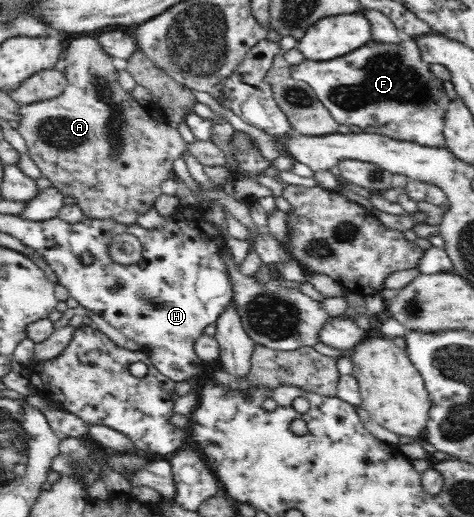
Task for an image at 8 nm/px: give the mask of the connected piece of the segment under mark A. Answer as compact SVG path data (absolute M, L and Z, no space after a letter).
M91 36L77 37L71 40L65 51L66 69L64 75L68 83L64 87L64 91L59 96L50 99L43 99L39 102L31 104L20 104L17 110L17 120L19 122L18 132L25 139L28 155L37 164L42 171L43 177L49 179L52 187L63 191L66 196L76 199L76 204L85 212L87 218L113 218L119 223L135 223L139 213L149 212L149 207L154 207L155 202L163 195L161 184L167 180L167 174L173 170L173 163L181 158L185 152L191 153L199 163L206 167L221 166L224 167L226 158L224 152L213 144L210 140L196 140L193 143L183 141L183 137L178 129L169 125L169 122L154 116L148 111L147 105L135 101L131 92L125 90L120 82L117 81L116 68L113 65L113 59L105 54L101 47L96 43L96 38Z

